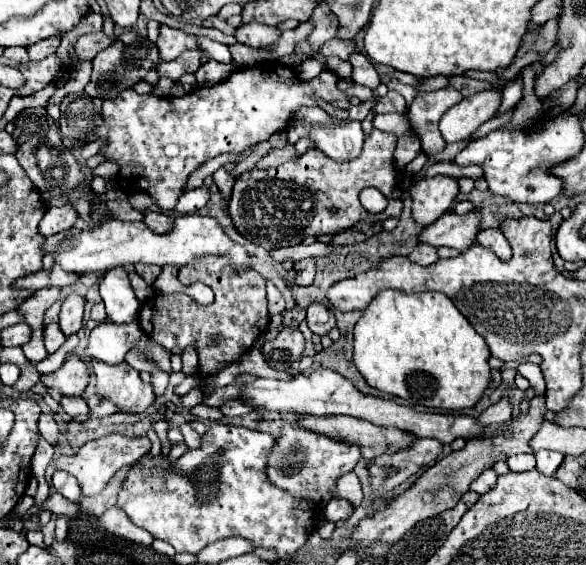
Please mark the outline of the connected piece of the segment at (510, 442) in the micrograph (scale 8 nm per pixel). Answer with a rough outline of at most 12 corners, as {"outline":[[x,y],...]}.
{"outline":[[544,395],[506,433],[468,439],[354,531],[354,547],[396,543],[452,509],[496,461],[534,453]]}

